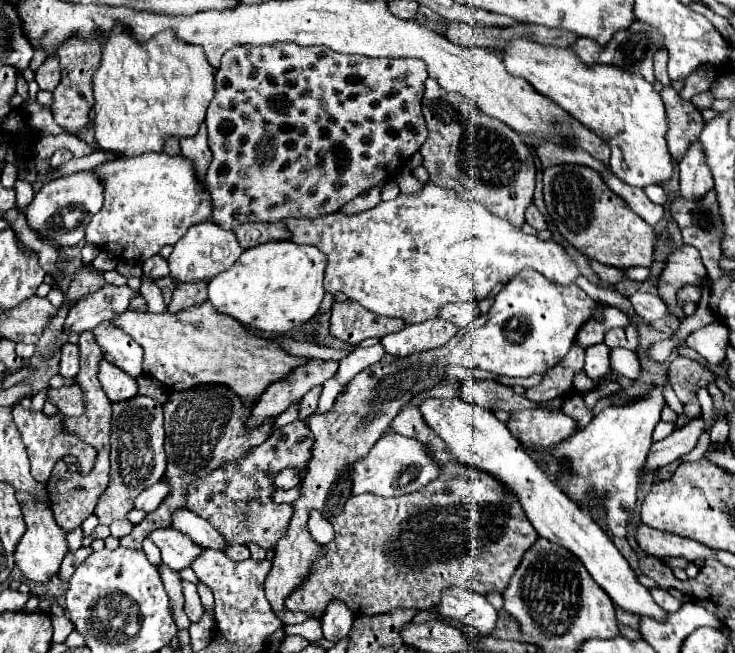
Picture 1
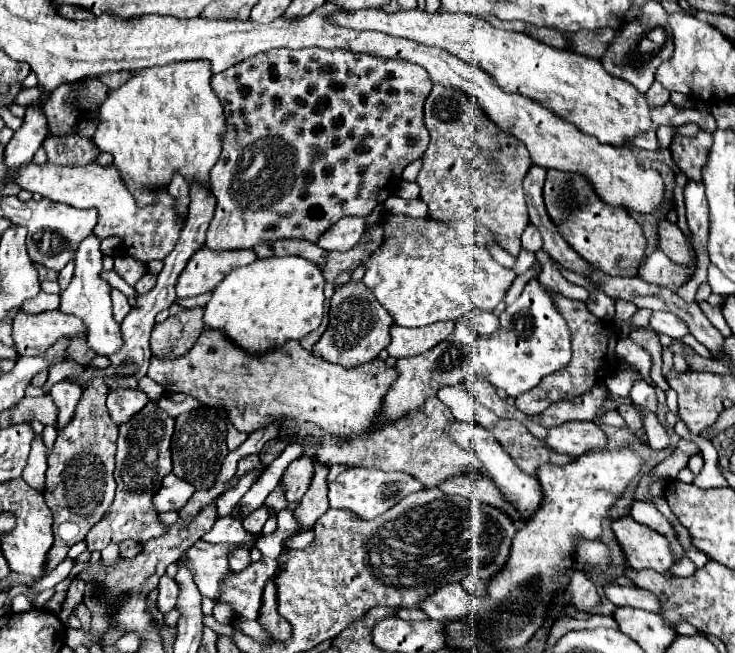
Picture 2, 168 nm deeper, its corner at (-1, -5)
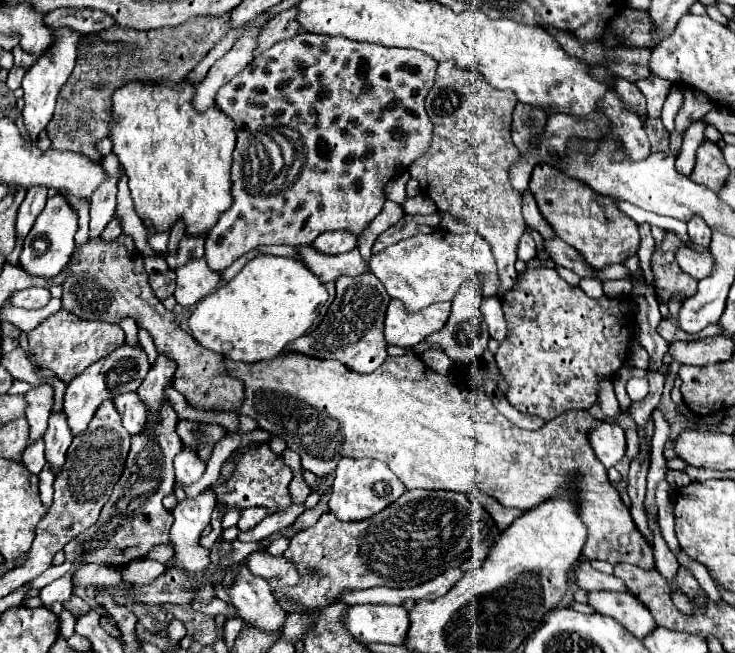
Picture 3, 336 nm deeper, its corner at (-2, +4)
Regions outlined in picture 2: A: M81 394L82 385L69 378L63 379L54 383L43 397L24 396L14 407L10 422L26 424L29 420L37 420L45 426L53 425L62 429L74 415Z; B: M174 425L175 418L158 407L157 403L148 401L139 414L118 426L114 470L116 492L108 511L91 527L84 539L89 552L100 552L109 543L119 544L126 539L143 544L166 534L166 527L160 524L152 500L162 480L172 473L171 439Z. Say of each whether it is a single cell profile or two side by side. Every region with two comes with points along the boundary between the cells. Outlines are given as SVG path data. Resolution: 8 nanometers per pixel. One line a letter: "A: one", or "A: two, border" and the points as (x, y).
A: two, border (47, 394), (52, 399), (56, 408), (56, 425)
B: one

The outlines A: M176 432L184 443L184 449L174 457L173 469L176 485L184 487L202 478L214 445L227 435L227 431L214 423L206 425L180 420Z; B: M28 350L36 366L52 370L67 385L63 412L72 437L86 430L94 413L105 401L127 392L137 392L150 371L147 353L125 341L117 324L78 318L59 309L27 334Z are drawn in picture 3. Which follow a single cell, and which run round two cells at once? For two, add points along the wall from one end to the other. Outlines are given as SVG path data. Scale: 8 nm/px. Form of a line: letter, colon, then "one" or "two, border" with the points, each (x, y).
A: two, border (184, 447), (192, 448), (206, 461)
B: two, border (125, 341), (106, 356), (102, 356), (88, 365), (66, 384)

